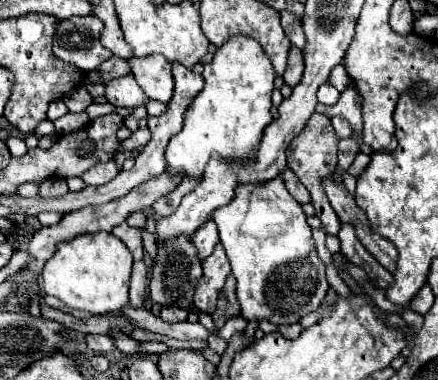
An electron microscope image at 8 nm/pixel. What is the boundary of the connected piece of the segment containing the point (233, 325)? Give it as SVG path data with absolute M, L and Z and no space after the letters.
M231 317L231 319L227 319L227 323L221 329L215 331L215 335L229 341L229 337L233 337L235 333L241 335L243 331L245 331L245 319L243 317Z

